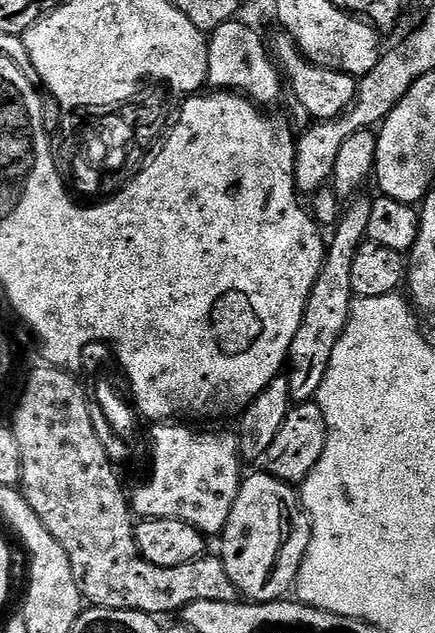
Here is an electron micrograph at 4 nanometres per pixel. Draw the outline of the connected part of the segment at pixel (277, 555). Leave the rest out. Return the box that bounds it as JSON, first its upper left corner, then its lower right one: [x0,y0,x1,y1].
[218,473,312,603]

